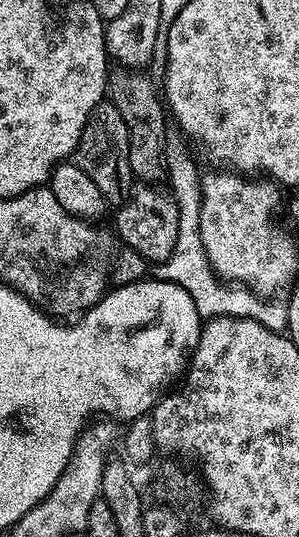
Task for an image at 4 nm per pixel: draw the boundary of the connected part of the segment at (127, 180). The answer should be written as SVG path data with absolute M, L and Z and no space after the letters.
M104 102L89 114L75 147L73 162L82 172L89 174L93 182L97 182L97 190L101 190L108 205L118 206L129 199L133 191L133 177L129 166L129 130L125 118L117 114L115 104Z

